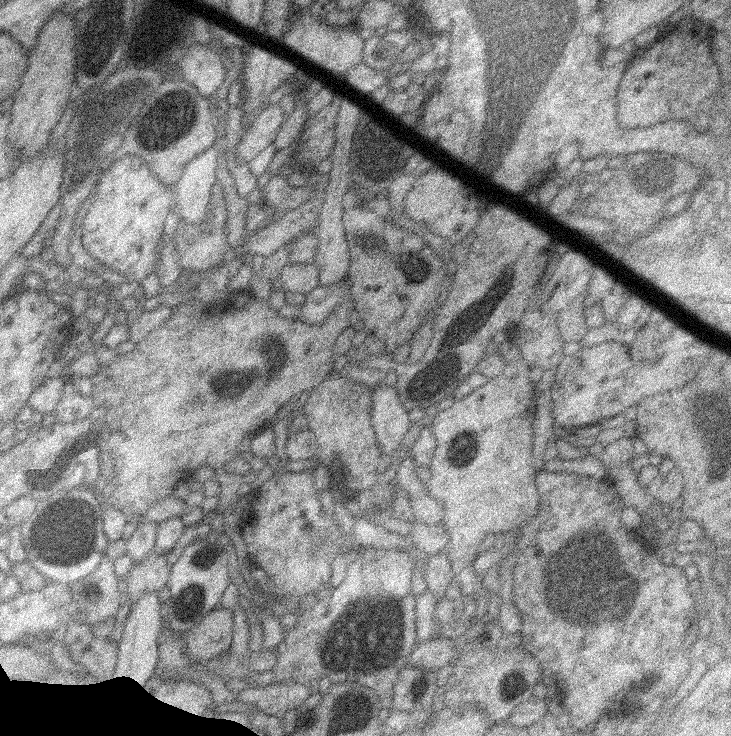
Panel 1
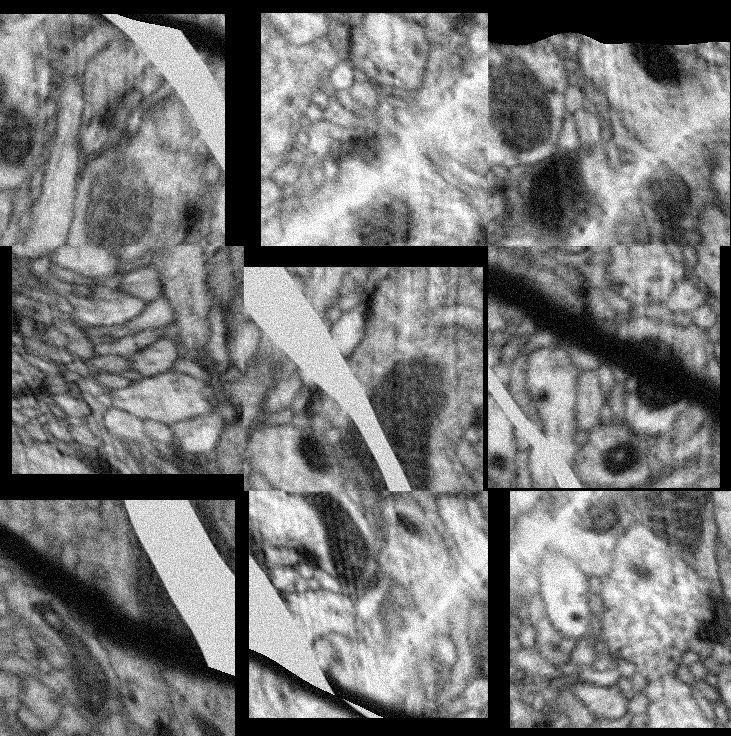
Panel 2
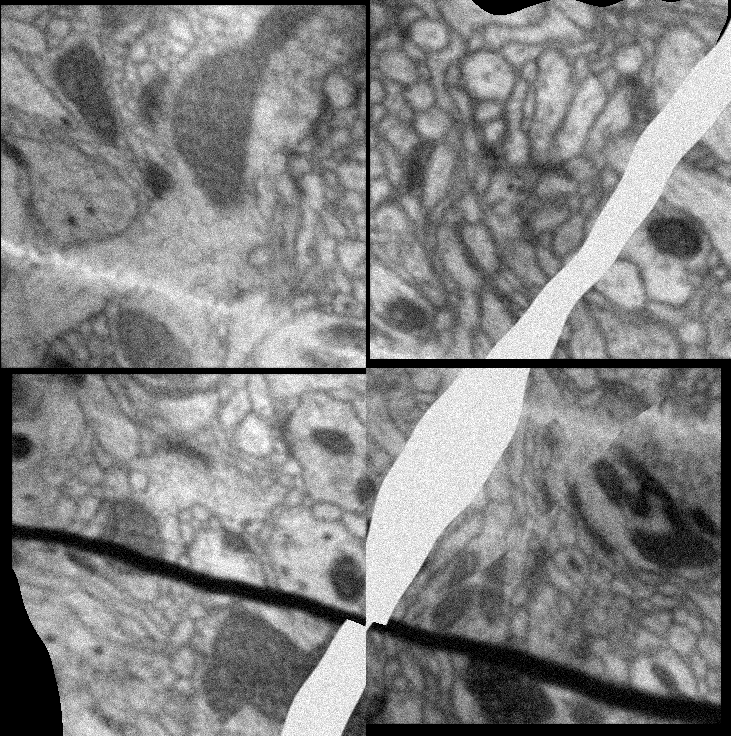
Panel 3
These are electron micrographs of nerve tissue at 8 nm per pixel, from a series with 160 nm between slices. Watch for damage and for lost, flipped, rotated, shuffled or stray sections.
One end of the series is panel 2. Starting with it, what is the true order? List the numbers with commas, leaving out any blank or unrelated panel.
2, 1, 3

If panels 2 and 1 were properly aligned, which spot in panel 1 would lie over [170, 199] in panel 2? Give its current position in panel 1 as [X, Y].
[270, 546]

